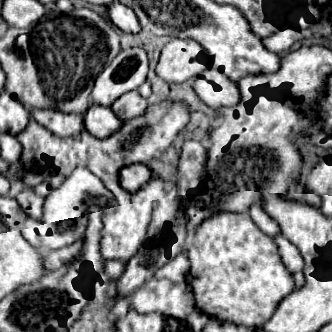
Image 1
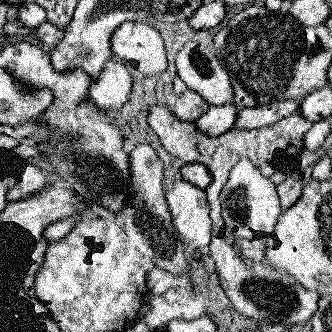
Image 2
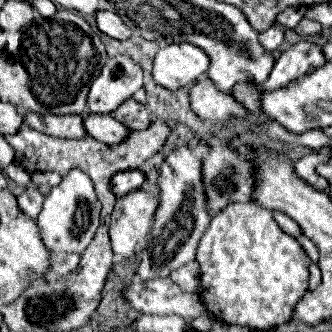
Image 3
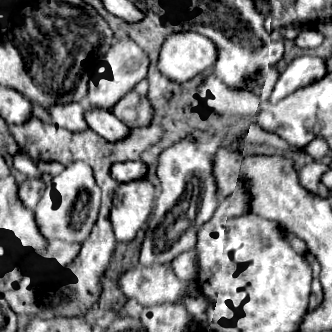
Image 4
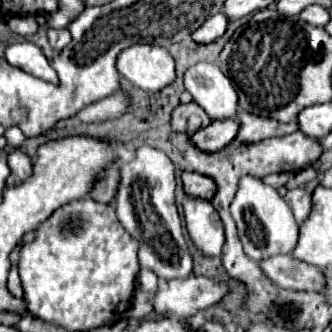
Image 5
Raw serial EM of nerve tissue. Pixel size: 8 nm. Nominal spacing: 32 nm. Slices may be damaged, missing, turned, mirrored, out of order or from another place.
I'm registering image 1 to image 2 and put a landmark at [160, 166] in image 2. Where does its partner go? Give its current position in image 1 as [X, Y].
[177, 165]

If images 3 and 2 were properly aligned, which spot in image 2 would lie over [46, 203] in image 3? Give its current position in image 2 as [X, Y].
[272, 193]

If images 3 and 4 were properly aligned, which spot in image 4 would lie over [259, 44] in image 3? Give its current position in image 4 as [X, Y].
[263, 32]

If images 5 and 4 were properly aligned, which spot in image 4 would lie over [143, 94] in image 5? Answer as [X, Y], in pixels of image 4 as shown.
[192, 87]

